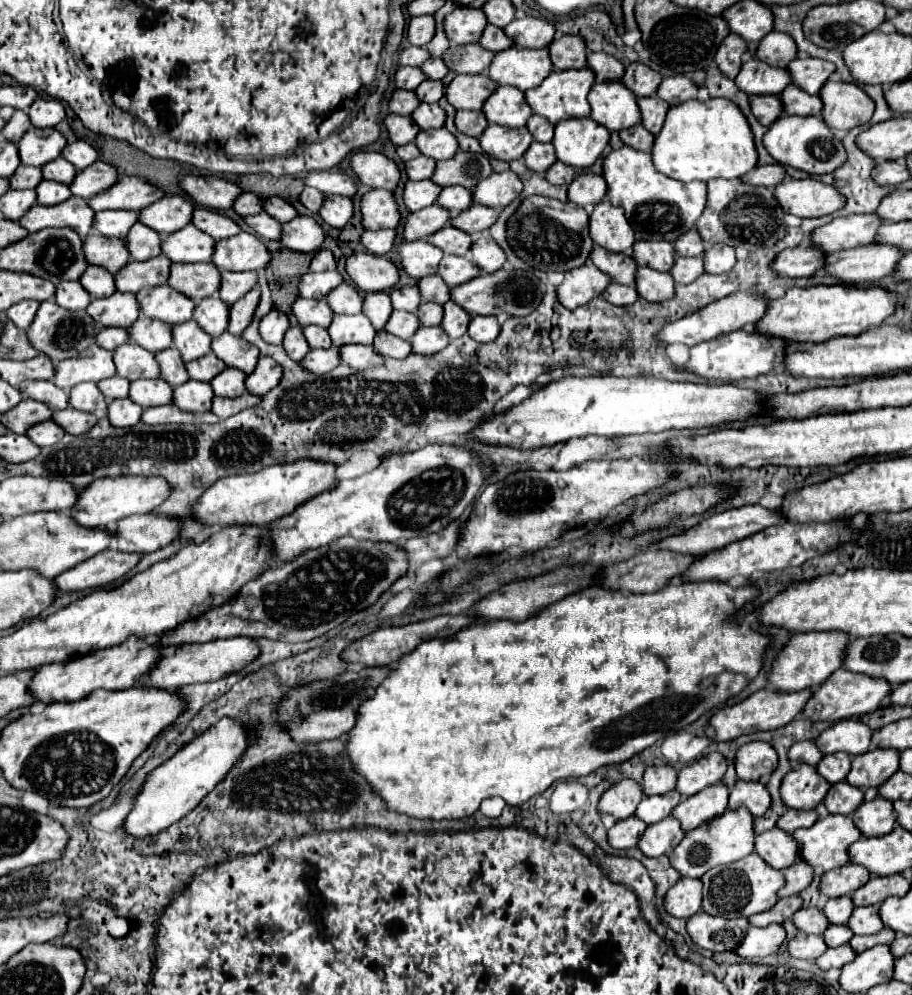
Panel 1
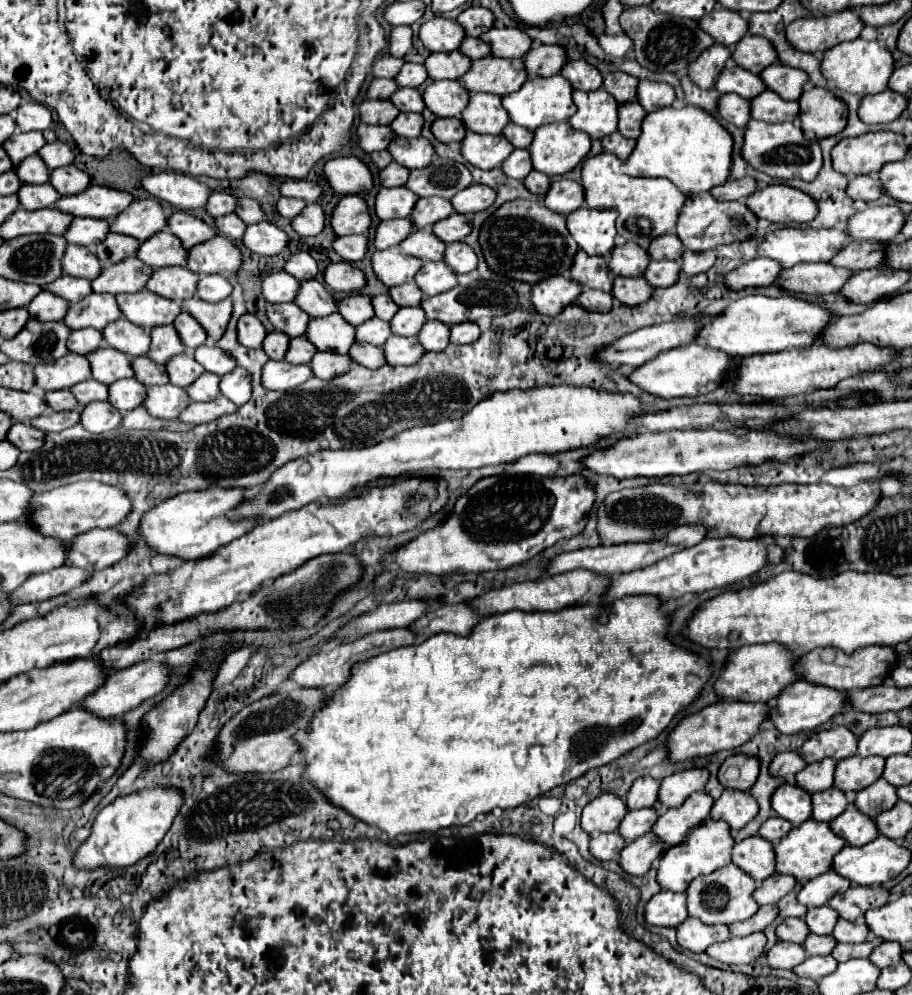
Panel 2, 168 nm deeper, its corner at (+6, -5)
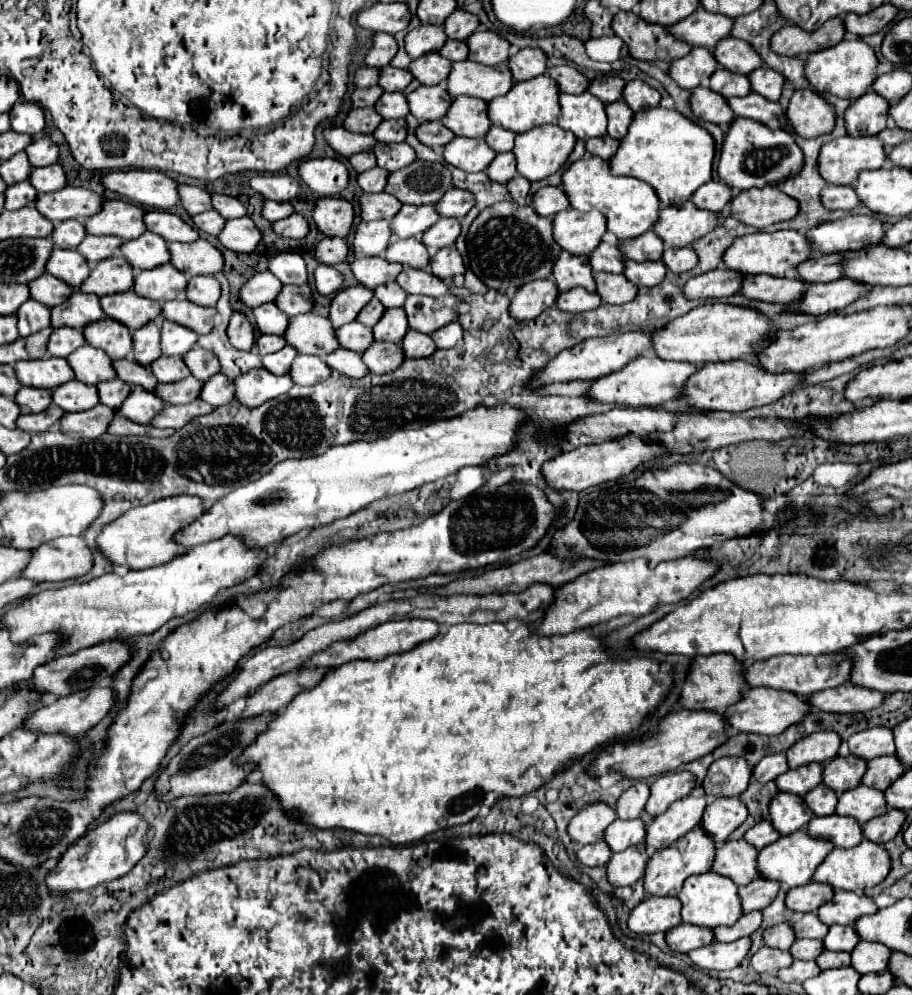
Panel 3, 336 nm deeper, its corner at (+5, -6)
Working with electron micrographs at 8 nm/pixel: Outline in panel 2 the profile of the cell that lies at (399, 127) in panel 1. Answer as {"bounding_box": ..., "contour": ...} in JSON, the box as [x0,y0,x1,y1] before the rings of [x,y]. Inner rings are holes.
{"bounding_box":[356,124,394,152],"contour":[[[360,124],[356,130],[358,136],[358,146],[364,152],[378,152],[388,148],[388,144],[394,138],[394,132],[388,126],[368,126],[368,124]]]}

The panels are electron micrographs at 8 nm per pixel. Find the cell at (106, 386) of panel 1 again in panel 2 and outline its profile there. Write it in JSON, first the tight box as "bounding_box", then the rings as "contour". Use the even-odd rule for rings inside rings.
{"bounding_box":[70,380,108,406],"contour":[[[84,380],[78,382],[76,386],[70,386],[70,392],[74,398],[80,402],[80,406],[86,406],[96,400],[106,400],[108,398],[108,388],[96,380]]]}

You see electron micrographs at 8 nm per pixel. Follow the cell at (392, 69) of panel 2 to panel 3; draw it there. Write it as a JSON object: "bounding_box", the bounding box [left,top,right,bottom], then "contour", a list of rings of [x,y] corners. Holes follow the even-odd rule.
{"bounding_box":[355,67,381,87],"contour":[[[361,67],[355,73],[355,85],[357,87],[371,87],[379,81],[379,73],[381,73],[379,67]]]}

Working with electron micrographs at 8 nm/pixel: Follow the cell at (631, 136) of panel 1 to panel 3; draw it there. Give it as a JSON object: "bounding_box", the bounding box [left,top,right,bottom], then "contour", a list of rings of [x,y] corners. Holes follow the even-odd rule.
{"bounding_box":[587,135,619,159],"contour":[[[609,135],[587,139],[587,151],[601,159],[611,159],[617,153],[617,149],[619,149],[619,139],[613,139]]]}

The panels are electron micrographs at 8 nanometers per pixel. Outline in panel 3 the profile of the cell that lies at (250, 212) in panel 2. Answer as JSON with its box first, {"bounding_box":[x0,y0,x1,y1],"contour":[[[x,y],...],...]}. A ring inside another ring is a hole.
{"bounding_box":[213,193,247,219],"contour":[[[213,193],[213,209],[217,209],[225,219],[237,219],[237,217],[247,215],[245,205],[237,197],[231,197],[231,195]]]}

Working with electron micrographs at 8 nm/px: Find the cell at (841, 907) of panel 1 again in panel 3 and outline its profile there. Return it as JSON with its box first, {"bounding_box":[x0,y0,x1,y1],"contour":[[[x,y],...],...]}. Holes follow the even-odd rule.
{"bounding_box":[793,913,829,939],"contour":[[[805,913],[799,923],[793,925],[797,937],[807,937],[807,939],[823,939],[829,931],[829,925],[825,925],[817,913]]]}

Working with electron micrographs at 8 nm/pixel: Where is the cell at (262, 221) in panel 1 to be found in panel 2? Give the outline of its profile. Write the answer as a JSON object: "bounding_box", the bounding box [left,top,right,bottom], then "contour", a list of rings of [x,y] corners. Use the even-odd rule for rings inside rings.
{"bounding_box":[214,214,246,240],"contour":[[[226,214],[226,216],[216,218],[214,226],[222,236],[226,236],[230,240],[240,240],[244,230],[246,230],[246,224],[236,214]]]}

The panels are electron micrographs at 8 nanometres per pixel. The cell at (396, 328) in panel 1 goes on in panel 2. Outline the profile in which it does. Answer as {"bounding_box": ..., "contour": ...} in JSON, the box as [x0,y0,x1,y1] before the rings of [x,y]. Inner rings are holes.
{"bounding_box":[356,318,390,346],"contour":[[[370,318],[368,322],[356,328],[356,342],[368,342],[372,346],[382,346],[390,336],[390,324],[378,318]]]}

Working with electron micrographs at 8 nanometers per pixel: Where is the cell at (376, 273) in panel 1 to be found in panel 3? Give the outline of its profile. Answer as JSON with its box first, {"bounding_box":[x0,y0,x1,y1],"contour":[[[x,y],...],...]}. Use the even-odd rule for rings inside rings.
{"bounding_box":[315,265,343,295],"contour":[[[319,265],[315,269],[315,283],[321,295],[335,295],[343,287],[343,275],[329,265]]]}

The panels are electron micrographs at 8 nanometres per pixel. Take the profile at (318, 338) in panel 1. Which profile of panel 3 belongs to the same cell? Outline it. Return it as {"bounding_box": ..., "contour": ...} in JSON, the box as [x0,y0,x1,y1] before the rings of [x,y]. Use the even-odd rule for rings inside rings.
{"bounding_box":[261,345,297,375],"contour":[[[285,345],[281,351],[261,357],[261,361],[263,361],[263,367],[273,371],[275,375],[285,375],[285,373],[289,373],[295,357],[297,357],[297,351],[291,345]]]}

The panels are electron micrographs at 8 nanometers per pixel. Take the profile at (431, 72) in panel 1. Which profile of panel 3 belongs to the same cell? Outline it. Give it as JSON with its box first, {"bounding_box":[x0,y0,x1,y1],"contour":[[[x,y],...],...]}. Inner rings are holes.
{"bounding_box":[379,67,413,91],"contour":[[[383,67],[379,85],[385,91],[403,91],[413,81],[413,75],[407,69],[395,69],[395,67]]]}

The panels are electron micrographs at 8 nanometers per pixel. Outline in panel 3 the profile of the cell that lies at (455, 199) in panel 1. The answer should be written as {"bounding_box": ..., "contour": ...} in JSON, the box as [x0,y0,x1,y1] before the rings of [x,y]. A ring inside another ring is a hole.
{"bounding_box":[391,205,439,239],"contour":[[[403,205],[401,211],[397,213],[397,217],[391,219],[391,227],[397,237],[405,239],[405,237],[425,233],[433,223],[437,223],[437,219],[439,219],[439,213],[435,211],[435,207]]]}

